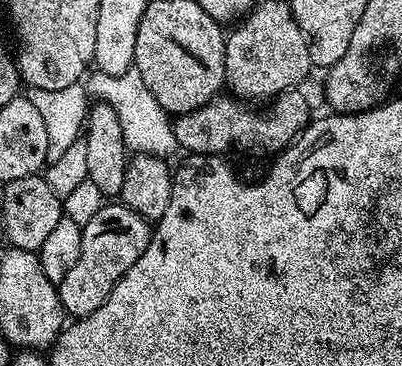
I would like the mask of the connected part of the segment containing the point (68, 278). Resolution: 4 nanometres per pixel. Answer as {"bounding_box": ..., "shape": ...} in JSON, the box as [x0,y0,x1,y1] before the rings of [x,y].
{"bounding_box":[57,203,152,319],"shape":[[[105,203],[100,210],[85,223],[82,227],[81,235],[81,255],[77,263],[57,283],[57,290],[60,295],[60,301],[66,316],[71,319],[78,319],[97,311],[101,303],[113,291],[113,287],[141,259],[141,251],[151,238],[152,226],[148,220],[137,211],[131,209],[122,203]]]}

